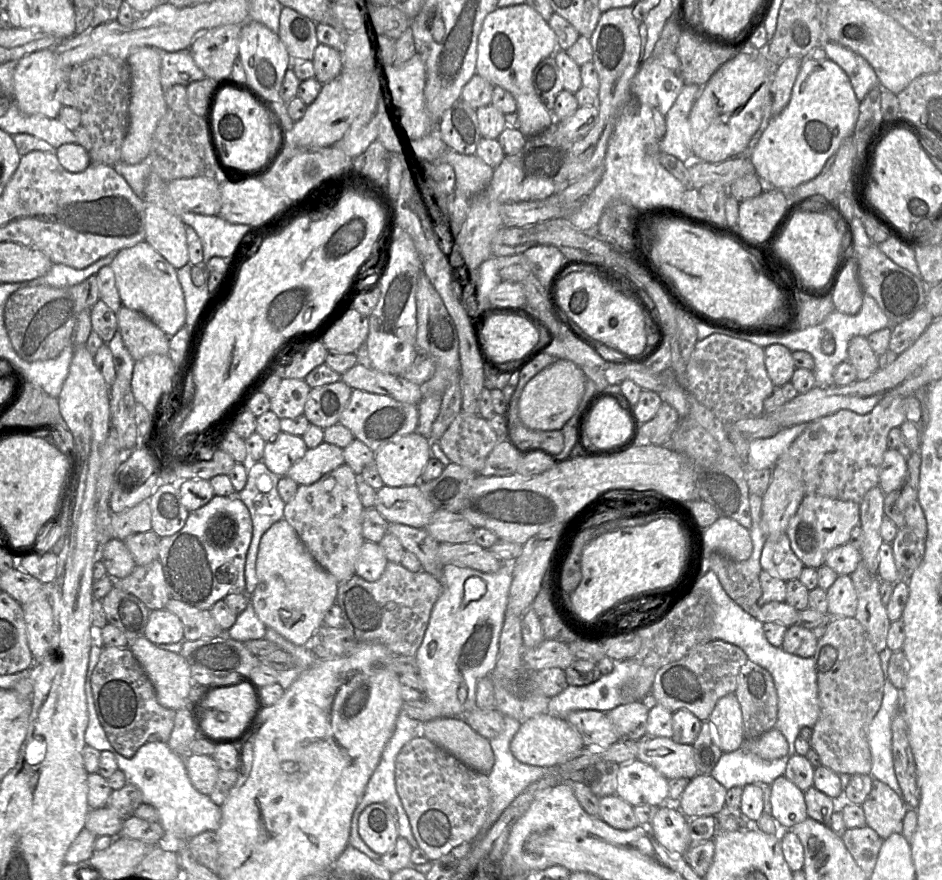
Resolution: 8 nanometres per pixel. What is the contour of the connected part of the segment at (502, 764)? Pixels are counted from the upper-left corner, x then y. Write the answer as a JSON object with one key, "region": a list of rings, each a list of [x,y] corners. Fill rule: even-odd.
{"region":[[[504,716],[503,731],[497,737],[489,740],[495,762],[492,770],[488,774],[492,798],[486,820],[486,830],[499,819],[503,811],[529,785],[542,778],[551,776],[556,769],[523,764],[513,756],[510,749],[510,743],[515,734],[518,732],[520,726],[521,723],[516,719]]]}

